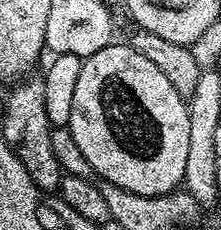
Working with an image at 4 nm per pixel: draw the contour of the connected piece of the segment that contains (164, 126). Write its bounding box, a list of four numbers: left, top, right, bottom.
[69,42,189,196]

